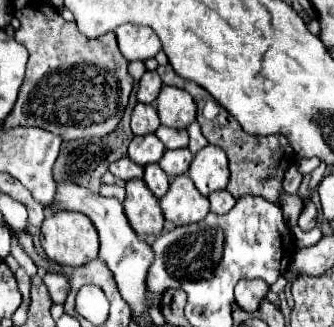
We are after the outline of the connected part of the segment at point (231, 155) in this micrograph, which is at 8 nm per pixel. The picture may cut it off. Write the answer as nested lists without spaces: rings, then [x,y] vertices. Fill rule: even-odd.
[[[159,66],[157,74],[161,76],[163,84],[167,86],[177,86],[177,88],[185,88],[193,94],[193,98],[199,102],[199,114],[197,114],[197,122],[201,124],[203,136],[209,140],[209,144],[219,146],[221,150],[225,150],[227,158],[229,158],[229,170],[231,170],[231,180],[229,180],[229,194],[237,200],[243,196],[263,196],[265,200],[273,202],[273,204],[281,204],[281,194],[283,194],[283,174],[289,168],[289,164],[295,160],[295,152],[289,148],[285,136],[273,134],[273,136],[251,136],[247,134],[241,124],[227,112],[223,110],[223,118],[213,118],[213,120],[205,120],[203,118],[203,106],[207,100],[207,92],[197,86],[191,84],[189,80],[177,76],[173,72],[173,68],[167,66]]]

